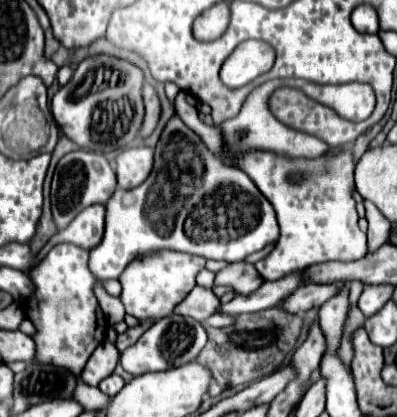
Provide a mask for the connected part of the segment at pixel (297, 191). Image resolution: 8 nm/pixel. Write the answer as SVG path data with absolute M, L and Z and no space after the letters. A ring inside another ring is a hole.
M260 149L236 153L234 165L242 169L272 203L280 223L280 239L276 247L268 257L254 263L264 281L276 281L288 275L288 271L300 271L316 263L356 261L366 255L366 233L358 227L353 195L356 190L353 157L350 149L342 149L336 155L324 154L318 159L296 159ZM296 171L306 173L306 179L300 183L288 183L288 173Z

